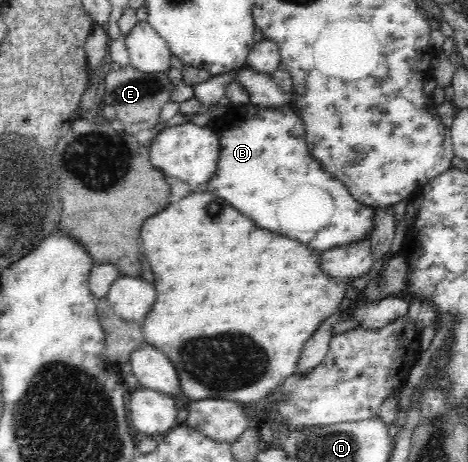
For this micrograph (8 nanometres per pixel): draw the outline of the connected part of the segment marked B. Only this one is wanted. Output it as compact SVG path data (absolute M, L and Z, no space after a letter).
M288 100L279 108L257 107L254 105L230 106L218 118L212 130L219 142L219 155L215 173L205 184L208 192L228 200L236 210L244 216L252 218L252 222L270 232L280 232L284 236L296 238L314 249L328 250L338 245L350 245L359 241L366 233L374 230L370 206L358 202L344 186L336 180L312 156L307 145L304 121L294 111Z

